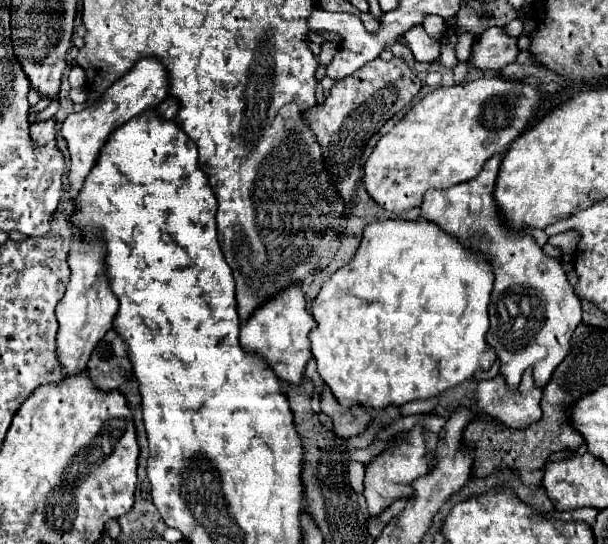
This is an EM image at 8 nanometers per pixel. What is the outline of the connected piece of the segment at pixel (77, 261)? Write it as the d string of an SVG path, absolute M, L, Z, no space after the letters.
M73 236L67 258L71 268L71 280L67 284L61 306L57 306L57 320L59 320L57 356L61 358L61 366L67 374L75 374L87 366L93 348L111 328L111 320L119 308L119 302L109 288L103 256L105 248L101 244L87 246L83 244L81 236Z

